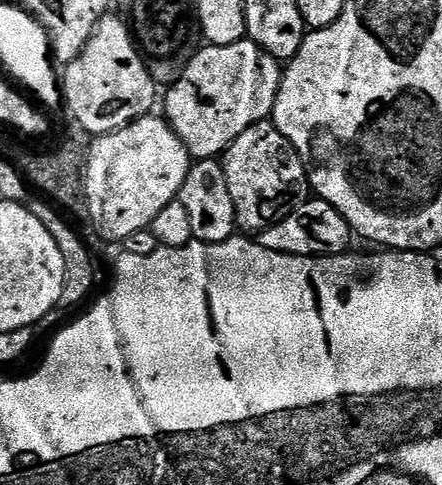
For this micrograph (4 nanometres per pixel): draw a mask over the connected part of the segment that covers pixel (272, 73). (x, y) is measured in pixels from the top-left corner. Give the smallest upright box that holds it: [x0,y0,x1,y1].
[166,40,281,160]

